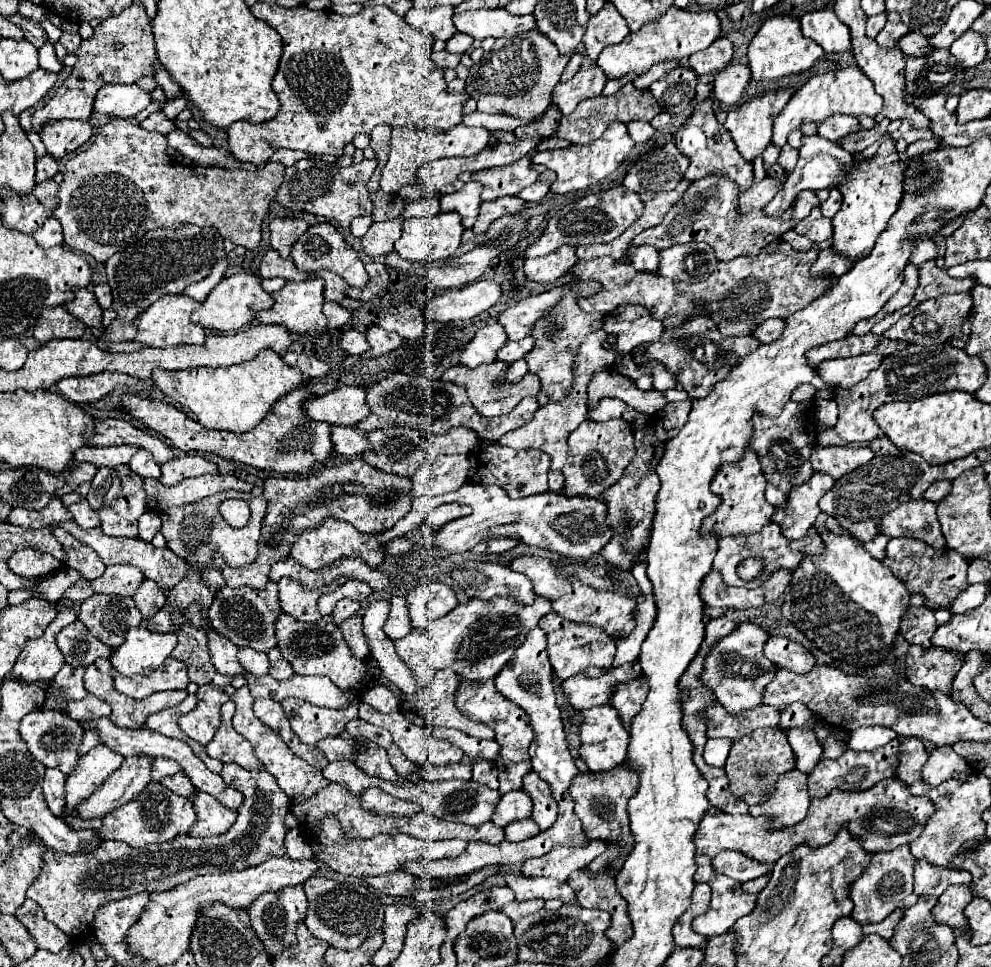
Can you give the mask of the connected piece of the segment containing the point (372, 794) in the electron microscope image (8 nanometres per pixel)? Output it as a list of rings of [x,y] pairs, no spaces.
[[[376,787],[366,789],[362,793],[360,805],[362,805],[362,809],[366,809],[370,813],[392,815],[392,817],[408,817],[408,815],[414,815],[414,813],[422,811],[422,807],[418,807],[418,803],[394,799],[392,795],[386,795],[380,789],[376,789]]]

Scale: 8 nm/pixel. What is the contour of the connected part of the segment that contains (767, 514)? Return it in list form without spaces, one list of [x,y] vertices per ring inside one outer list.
[[[748,447],[746,455],[736,465],[730,463],[726,467],[720,467],[720,473],[714,477],[712,491],[722,495],[722,505],[718,507],[718,511],[714,511],[712,517],[704,519],[702,529],[700,529],[702,537],[708,537],[708,535],[714,535],[718,539],[720,537],[742,537],[742,535],[758,533],[762,527],[770,525],[774,507],[766,503],[764,489],[766,489],[766,481],[760,469],[760,461],[754,455],[754,451]]]

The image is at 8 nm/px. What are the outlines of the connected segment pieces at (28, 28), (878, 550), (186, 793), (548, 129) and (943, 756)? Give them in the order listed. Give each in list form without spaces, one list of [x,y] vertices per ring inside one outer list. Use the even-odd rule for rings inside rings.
[[[16,13],[14,17],[10,17],[10,21],[12,21],[14,25],[18,25],[18,27],[22,27],[22,31],[24,31],[26,39],[28,39],[34,47],[42,47],[42,45],[48,41],[46,31],[42,29],[42,25],[40,25],[38,21],[28,21],[28,19],[20,17],[18,13]]]
[[[876,535],[872,541],[868,541],[868,543],[864,543],[864,547],[868,549],[868,553],[870,555],[874,555],[876,559],[882,559],[884,557],[884,551],[886,551],[886,543],[890,541],[890,537],[886,537],[886,535]]]
[[[182,773],[164,777],[162,785],[166,785],[170,791],[174,791],[176,795],[182,795],[182,797],[190,797],[194,793],[194,787],[192,787],[190,779],[186,779],[186,775],[182,775]]]
[[[552,105],[552,109],[548,109],[538,121],[514,129],[514,135],[520,141],[522,139],[532,139],[532,137],[552,137],[556,133],[560,117],[562,115],[558,115],[558,109],[554,109],[554,105]]]
[[[940,747],[940,749],[932,749],[926,765],[922,767],[922,779],[928,785],[940,785],[944,779],[952,775],[962,779],[968,771],[970,765],[964,759],[960,759],[960,755],[952,751],[952,747]]]

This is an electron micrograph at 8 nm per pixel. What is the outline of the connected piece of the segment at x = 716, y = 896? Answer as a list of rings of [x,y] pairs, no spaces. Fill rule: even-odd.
[[[698,855],[698,857],[696,857],[696,865],[698,865],[698,871],[696,871],[696,875],[694,875],[694,881],[704,881],[704,883],[708,883],[708,885],[712,887],[712,901],[710,901],[710,911],[706,911],[706,915],[700,915],[698,919],[694,919],[692,927],[694,927],[696,933],[700,933],[700,935],[704,935],[704,937],[712,937],[712,935],[726,933],[726,931],[730,931],[730,929],[734,927],[734,923],[736,923],[740,917],[748,915],[748,913],[754,909],[758,895],[746,893],[738,881],[734,881],[734,879],[730,879],[730,877],[726,877],[726,875],[718,875],[718,873],[712,869],[712,863],[710,863],[710,859],[708,859],[706,855],[704,855],[704,857]]]

